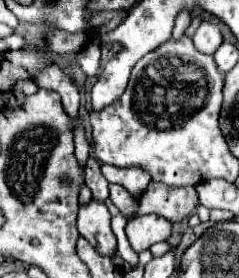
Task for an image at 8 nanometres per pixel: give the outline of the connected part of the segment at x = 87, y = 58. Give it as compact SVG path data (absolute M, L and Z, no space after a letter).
M91 43L91 47L87 47L87 51L79 51L79 55L75 55L75 61L85 71L85 75L95 77L99 63L101 63L101 47Z

